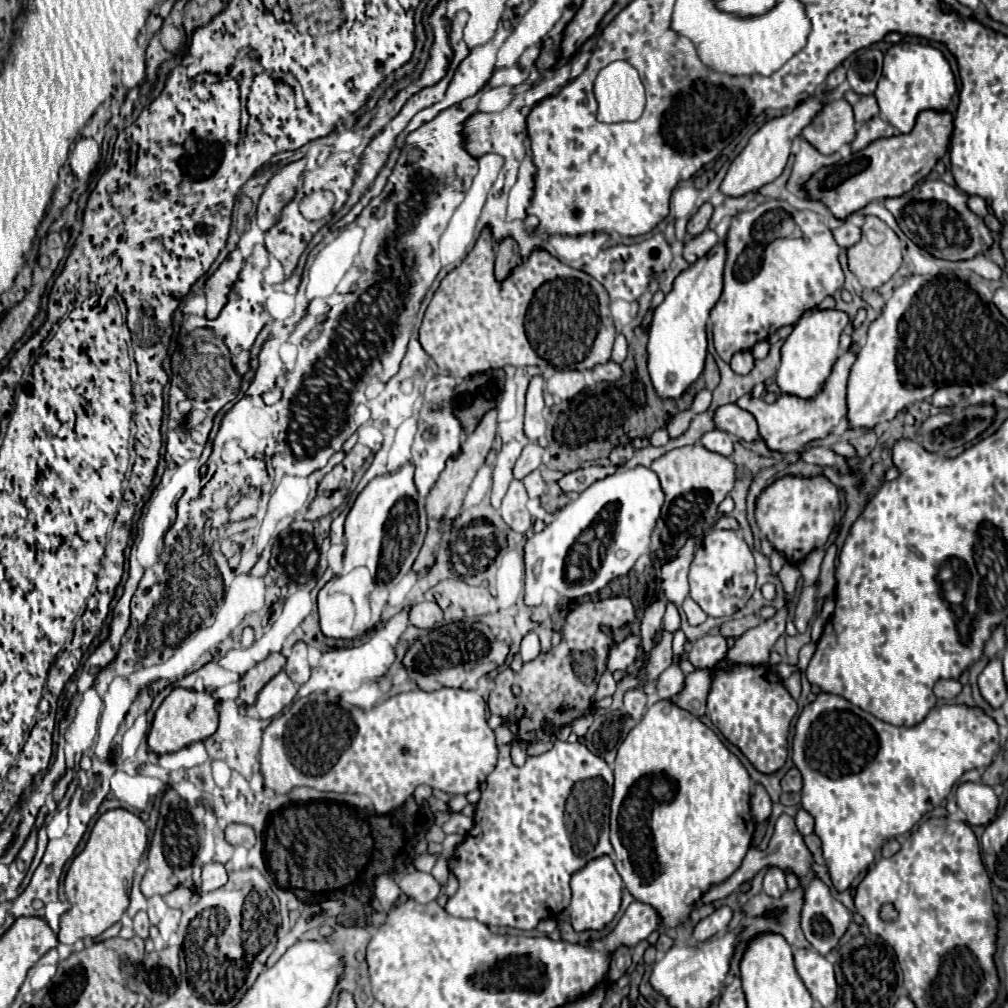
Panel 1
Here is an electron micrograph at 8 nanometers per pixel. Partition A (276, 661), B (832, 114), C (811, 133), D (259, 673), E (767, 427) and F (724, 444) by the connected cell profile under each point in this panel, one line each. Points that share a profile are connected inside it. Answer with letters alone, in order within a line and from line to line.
A D
B C
E
F

